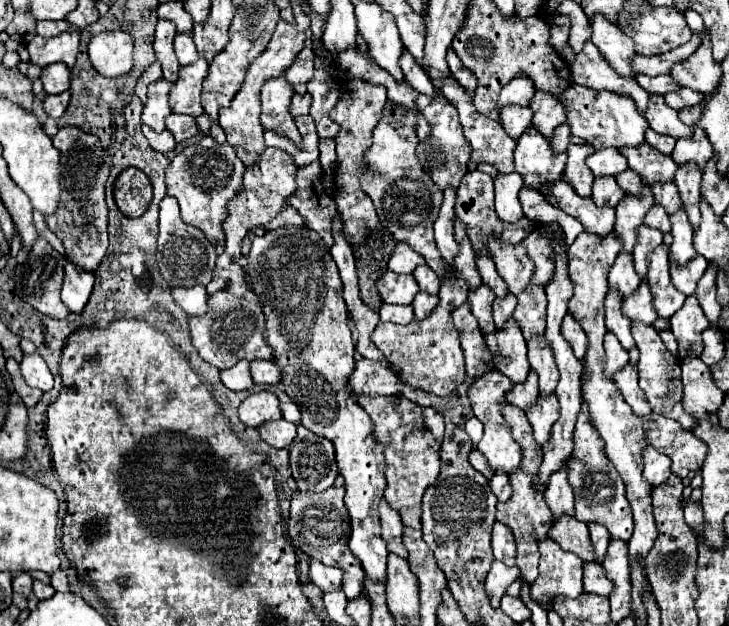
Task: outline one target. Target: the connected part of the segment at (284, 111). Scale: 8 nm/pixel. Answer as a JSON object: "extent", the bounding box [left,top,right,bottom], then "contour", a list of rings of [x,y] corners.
{"extent":[261,73,299,141],"contour":[[[285,73],[267,79],[261,89],[261,123],[265,129],[275,129],[277,133],[293,137],[293,141],[299,141],[299,129],[289,113],[293,93],[295,91]]]}

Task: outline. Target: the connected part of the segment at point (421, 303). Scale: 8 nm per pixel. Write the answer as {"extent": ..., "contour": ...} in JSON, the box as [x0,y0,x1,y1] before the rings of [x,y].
{"extent":[413,291,439,321],"contour":[[[419,291],[417,295],[415,295],[415,299],[413,299],[413,309],[415,309],[415,319],[417,321],[423,321],[425,317],[429,317],[431,313],[433,313],[433,309],[437,307],[437,303],[439,303],[439,297],[437,295],[429,295],[429,293],[423,293],[423,291]]]}

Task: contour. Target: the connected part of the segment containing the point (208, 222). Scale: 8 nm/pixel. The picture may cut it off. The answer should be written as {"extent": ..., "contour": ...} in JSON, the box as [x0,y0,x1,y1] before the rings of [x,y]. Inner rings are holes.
{"extent":[167,137,245,245],"contour":[[[203,137],[199,143],[185,147],[181,153],[175,155],[175,159],[167,167],[167,195],[179,201],[183,221],[201,229],[213,245],[225,239],[221,223],[225,217],[227,201],[241,189],[243,169],[245,165],[235,155],[235,149],[227,143],[219,145],[211,137]]]}

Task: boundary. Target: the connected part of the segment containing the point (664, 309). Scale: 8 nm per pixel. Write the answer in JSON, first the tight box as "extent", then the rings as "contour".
{"extent":[647,245,685,319],"contour":[[[659,245],[659,249],[655,249],[655,253],[651,253],[647,281],[649,281],[649,287],[651,287],[653,305],[655,305],[657,315],[663,317],[663,319],[671,319],[671,315],[683,307],[685,295],[679,293],[671,285],[669,247],[667,245]]]}

